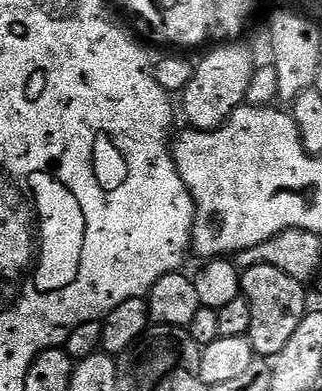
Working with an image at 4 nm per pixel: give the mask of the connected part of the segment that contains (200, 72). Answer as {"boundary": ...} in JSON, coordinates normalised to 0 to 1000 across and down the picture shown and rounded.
{"boundary":[[[699,107],[665,120],[661,133],[640,130],[618,161],[599,176],[599,197],[578,220],[556,256],[556,276],[575,284],[575,307],[590,330],[618,338],[668,338],[733,276],[764,263],[767,220],[780,220],[780,199],[792,182],[786,143],[758,123],[748,107]]]}

